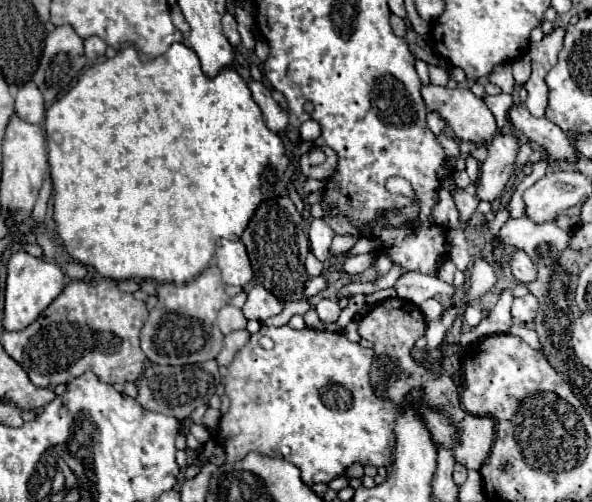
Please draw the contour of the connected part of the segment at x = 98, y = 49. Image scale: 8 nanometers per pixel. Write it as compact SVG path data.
M92 36L92 38L84 40L84 50L86 50L86 58L90 62L94 62L98 56L102 56L106 52L106 44L98 36Z

